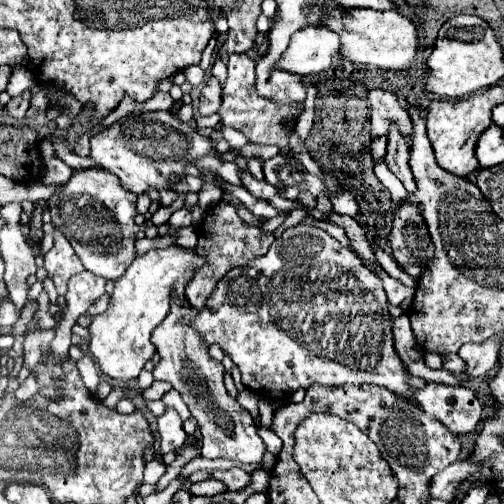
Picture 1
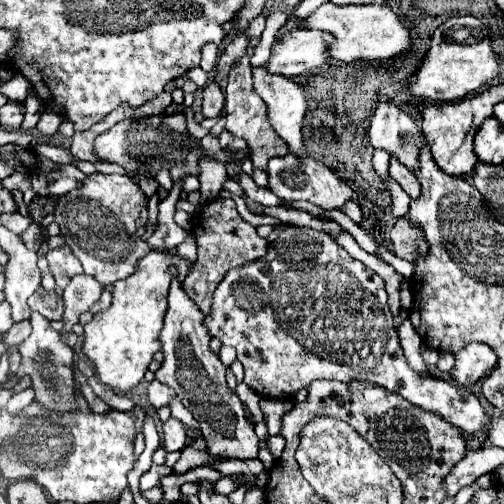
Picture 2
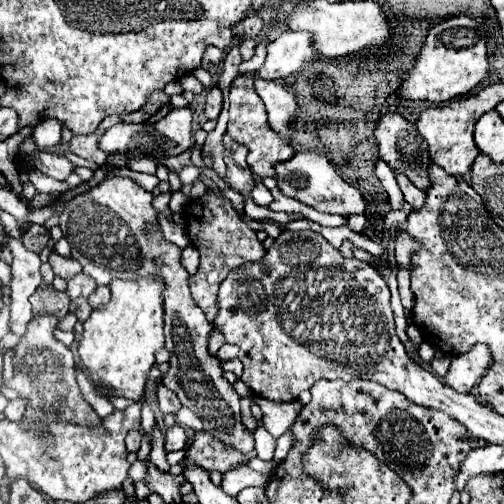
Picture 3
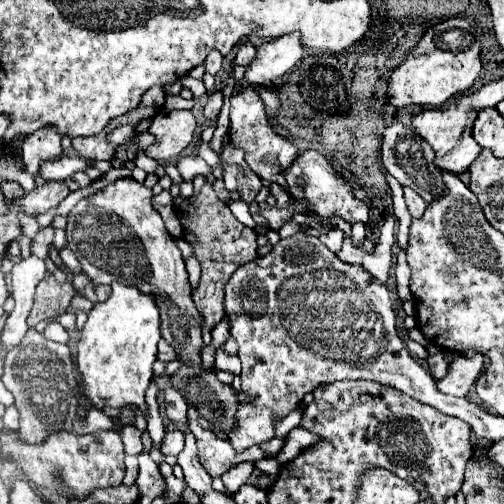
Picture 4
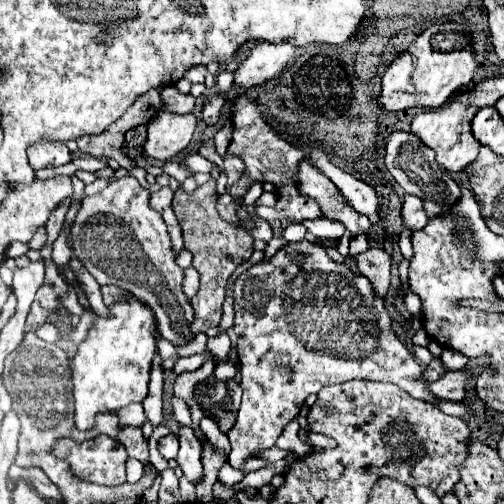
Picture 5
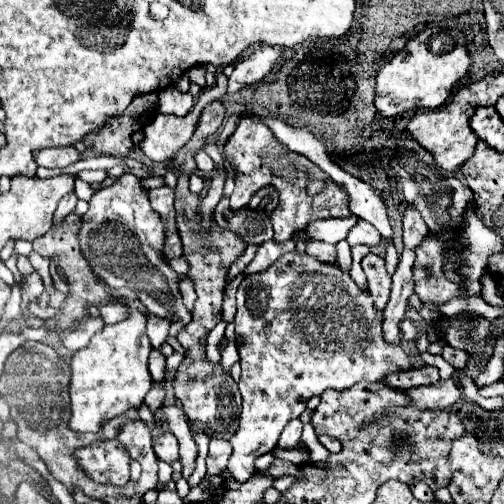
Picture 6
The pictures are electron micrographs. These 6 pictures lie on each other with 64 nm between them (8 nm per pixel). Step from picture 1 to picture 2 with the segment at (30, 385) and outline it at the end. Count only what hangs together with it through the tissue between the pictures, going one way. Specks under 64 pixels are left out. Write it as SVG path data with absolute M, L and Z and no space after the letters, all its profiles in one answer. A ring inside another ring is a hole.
M22 390L22 392L18 392L18 394L14 394L14 396L10 398L6 410L16 416L16 414L20 414L32 400L34 400L34 392L32 392L32 390Z

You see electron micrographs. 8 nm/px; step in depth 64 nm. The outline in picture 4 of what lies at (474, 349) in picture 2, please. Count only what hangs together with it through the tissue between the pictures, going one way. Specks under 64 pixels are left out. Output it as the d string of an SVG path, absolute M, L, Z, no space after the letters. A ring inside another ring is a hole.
M454 356L448 374L436 382L438 390L450 396L466 396L484 368L484 356Z

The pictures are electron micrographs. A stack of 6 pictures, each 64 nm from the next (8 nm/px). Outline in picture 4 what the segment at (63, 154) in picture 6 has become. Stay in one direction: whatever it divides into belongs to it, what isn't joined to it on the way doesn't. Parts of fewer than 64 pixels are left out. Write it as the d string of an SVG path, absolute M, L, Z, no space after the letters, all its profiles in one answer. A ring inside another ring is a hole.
M42 128L24 140L22 144L22 160L30 174L38 174L40 164L48 160L58 160L62 156L60 136L52 132L52 128Z

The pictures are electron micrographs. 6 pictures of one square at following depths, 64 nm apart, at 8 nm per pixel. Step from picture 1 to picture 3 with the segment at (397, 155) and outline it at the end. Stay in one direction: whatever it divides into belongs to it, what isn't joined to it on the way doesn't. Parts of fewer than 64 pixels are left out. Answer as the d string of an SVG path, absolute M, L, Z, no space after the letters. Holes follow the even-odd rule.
M396 176L402 192L404 192L404 200L412 206L412 210L420 210L424 206L424 200L426 200L426 194L424 192L418 192L418 188L406 178L406 176Z

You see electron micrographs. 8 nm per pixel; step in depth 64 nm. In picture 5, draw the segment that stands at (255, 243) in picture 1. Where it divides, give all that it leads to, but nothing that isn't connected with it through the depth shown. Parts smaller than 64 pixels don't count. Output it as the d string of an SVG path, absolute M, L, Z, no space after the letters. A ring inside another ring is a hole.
M211 179L205 185L198 187L194 194L188 194L182 190L182 186L174 194L174 214L180 222L182 236L184 236L184 248L192 252L192 266L200 274L200 290L192 298L194 308L194 322L192 322L192 334L204 332L220 322L222 316L222 302L224 302L224 288L232 272L252 256L252 236L238 226L232 226L224 222L218 216L216 210L218 196L214 193L216 181Z

